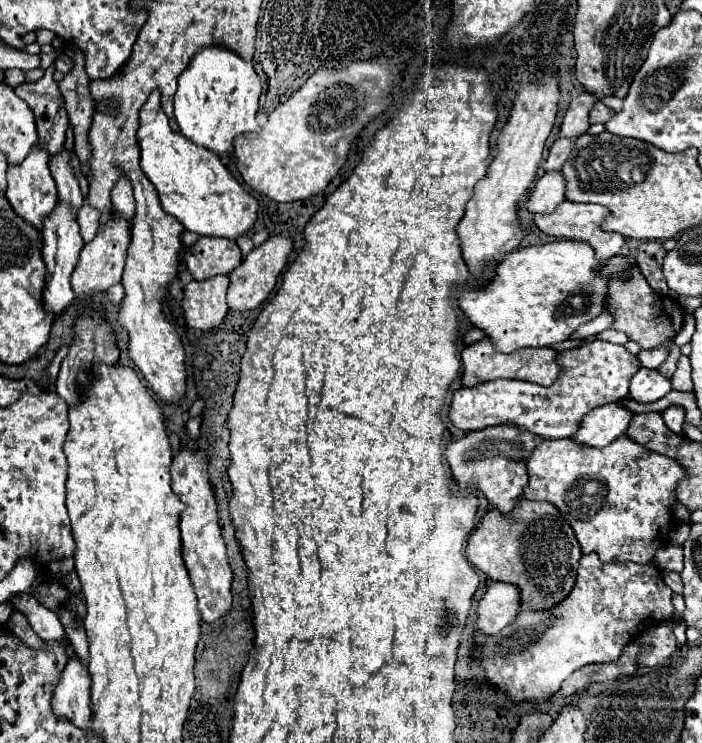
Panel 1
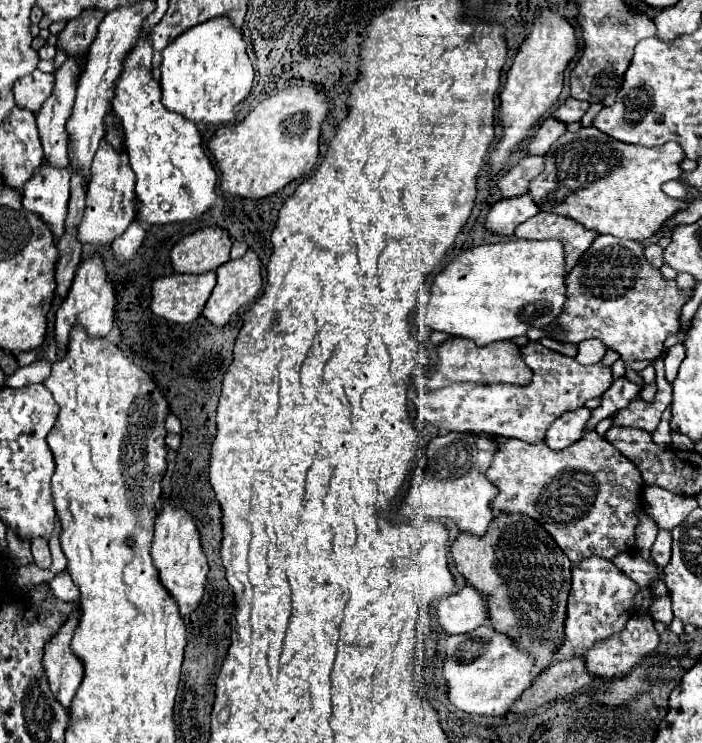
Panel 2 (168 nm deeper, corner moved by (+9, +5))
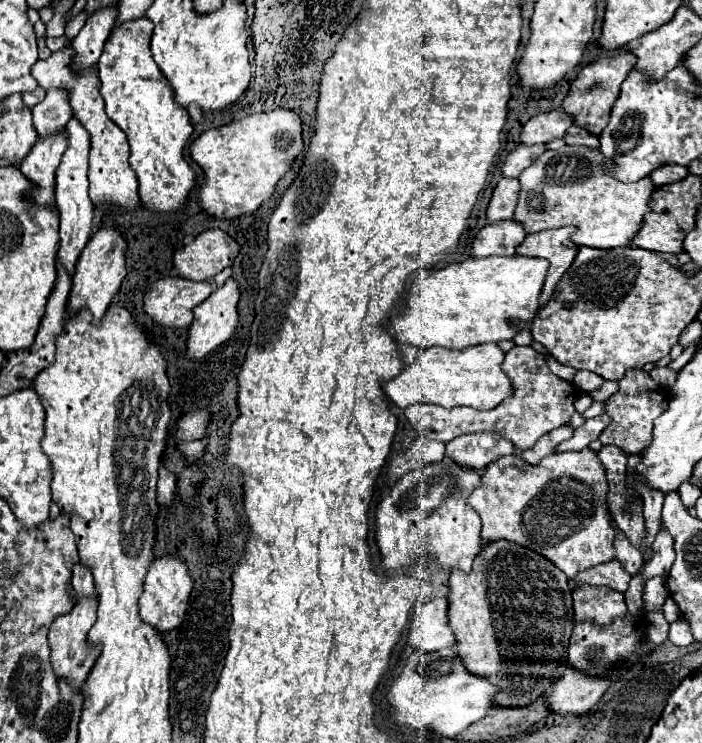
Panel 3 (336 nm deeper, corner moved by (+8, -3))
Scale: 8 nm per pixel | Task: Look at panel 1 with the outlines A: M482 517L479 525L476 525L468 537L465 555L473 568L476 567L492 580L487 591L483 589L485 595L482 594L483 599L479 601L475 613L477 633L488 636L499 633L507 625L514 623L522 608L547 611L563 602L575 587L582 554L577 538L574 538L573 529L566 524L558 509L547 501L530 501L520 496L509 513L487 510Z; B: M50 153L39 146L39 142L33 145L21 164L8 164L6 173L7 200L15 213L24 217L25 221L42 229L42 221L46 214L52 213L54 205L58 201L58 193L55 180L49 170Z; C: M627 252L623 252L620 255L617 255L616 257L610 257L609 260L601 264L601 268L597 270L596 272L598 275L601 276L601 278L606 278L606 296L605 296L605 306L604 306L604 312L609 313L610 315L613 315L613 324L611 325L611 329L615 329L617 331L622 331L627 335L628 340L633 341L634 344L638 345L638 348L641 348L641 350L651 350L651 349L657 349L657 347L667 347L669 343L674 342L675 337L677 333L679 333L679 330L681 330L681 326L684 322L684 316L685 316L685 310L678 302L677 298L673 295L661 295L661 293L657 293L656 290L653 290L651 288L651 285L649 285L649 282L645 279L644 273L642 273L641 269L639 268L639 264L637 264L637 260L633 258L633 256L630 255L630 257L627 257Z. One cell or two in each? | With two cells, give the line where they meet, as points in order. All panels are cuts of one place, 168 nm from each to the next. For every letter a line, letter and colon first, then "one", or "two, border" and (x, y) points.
A: two, border (492, 582), (499, 581), (513, 584), (517, 588), (522, 607)
B: one
C: one

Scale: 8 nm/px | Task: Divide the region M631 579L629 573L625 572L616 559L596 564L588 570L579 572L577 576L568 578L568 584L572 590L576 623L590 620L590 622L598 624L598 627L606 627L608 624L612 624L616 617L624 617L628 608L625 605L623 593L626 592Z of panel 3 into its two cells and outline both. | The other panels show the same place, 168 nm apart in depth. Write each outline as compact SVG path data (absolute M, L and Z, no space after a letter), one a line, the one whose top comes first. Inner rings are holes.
M616 559L602 562L579 572L577 576L568 578L568 584L572 591L582 585L605 586L617 592L625 593L632 577L625 572L623 566Z
M582 585L572 591L572 598L576 623L590 620L606 627L628 611L623 593L605 586Z

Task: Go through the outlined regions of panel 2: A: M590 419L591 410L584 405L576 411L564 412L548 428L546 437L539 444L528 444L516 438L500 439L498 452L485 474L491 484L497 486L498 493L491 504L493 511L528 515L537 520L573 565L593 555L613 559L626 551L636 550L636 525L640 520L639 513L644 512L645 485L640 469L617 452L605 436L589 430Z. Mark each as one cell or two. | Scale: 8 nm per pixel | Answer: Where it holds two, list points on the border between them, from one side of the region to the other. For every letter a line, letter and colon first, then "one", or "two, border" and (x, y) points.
A: two, border (590, 430), (586, 435), (582, 435), (562, 449), (553, 449), (545, 442), (542, 442)

